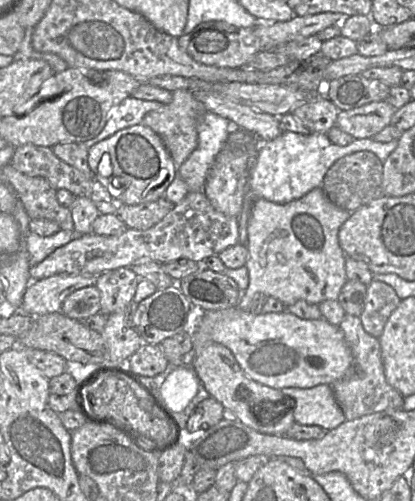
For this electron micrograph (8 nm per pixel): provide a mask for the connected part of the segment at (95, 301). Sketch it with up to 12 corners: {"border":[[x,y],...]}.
{"border":[[96,285],[71,293],[61,310],[84,320],[101,312]]}

